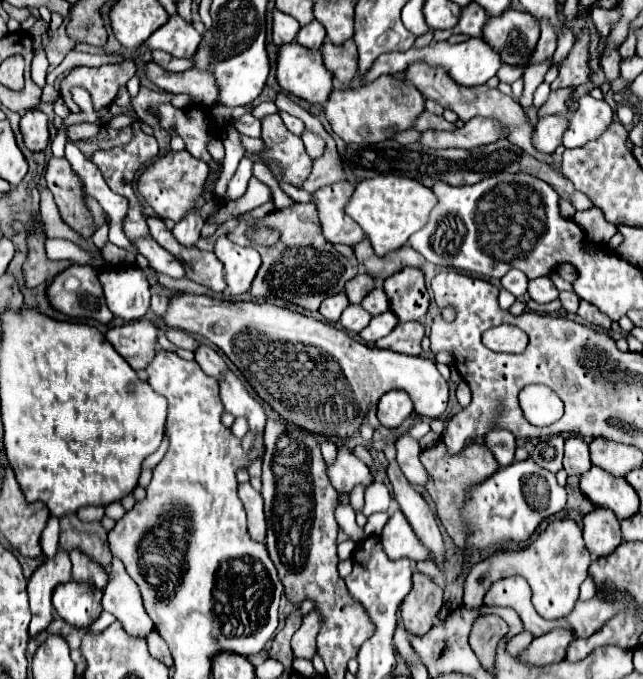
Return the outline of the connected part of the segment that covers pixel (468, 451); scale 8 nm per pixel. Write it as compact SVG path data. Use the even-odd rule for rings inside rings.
M436 442L434 446L422 450L420 454L420 462L422 466L426 468L430 480L426 482L426 492L430 494L430 498L434 500L436 504L436 514L442 522L442 526L446 528L448 536L452 538L452 542L458 546L458 548L464 548L466 544L466 532L462 528L462 518L458 516L460 514L460 506L466 498L466 488L478 484L480 480L486 480L494 470L498 470L498 462L494 460L492 452L486 448L486 444L468 444L464 446L458 454L450 454L444 446L444 442Z

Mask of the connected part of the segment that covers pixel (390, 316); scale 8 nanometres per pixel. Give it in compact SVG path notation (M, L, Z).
M388 310L388 312L384 312L384 314L372 318L370 324L360 332L360 338L366 340L366 342L370 342L370 344L374 344L376 340L380 340L380 338L384 338L386 334L390 334L396 324L398 324L398 318L394 316L394 312Z

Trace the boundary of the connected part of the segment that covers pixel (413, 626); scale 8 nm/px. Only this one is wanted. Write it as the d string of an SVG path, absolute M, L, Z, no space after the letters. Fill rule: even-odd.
M414 572L412 590L408 592L400 606L400 616L406 630L414 636L424 636L432 628L440 608L442 608L442 588L422 572Z

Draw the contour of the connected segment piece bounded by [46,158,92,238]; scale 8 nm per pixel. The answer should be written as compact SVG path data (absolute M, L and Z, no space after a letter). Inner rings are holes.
M50 158L46 168L46 184L54 194L60 216L84 238L92 236L92 216L84 206L84 194L78 176L68 166L66 158Z

